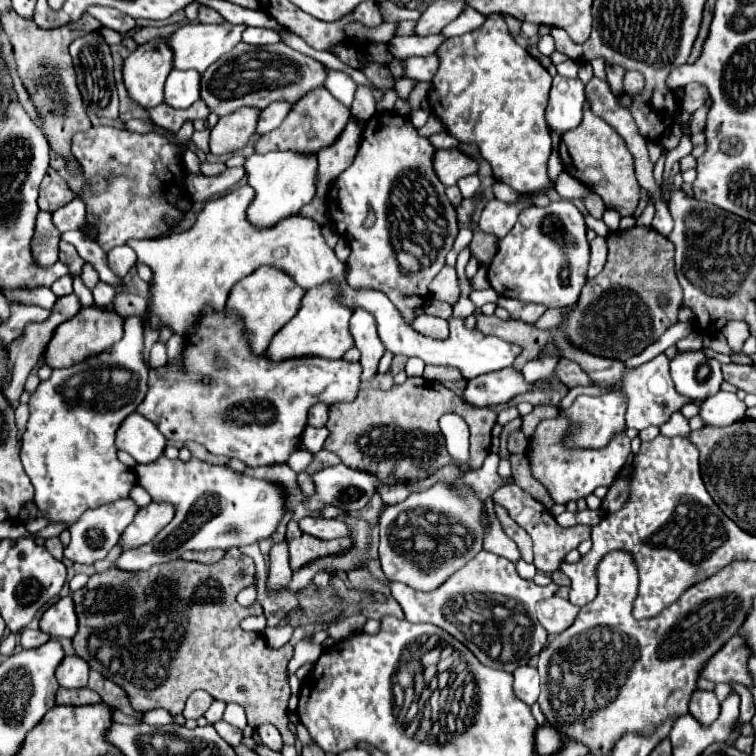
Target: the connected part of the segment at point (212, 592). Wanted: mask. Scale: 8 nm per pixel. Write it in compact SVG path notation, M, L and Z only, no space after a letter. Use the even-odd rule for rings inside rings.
M228 549L226 555L224 555L224 559L218 561L218 563L214 563L214 565L202 565L202 563L192 563L192 561L176 559L176 561L170 561L170 563L154 565L154 567L148 569L148 571L122 571L122 569L118 569L118 567L110 567L110 569L104 571L104 573L92 575L90 581L88 581L88 585L86 585L84 589L72 593L74 607L76 607L76 615L78 615L78 633L72 637L76 655L80 655L82 659L86 659L86 661L90 663L90 667L92 667L94 671L98 671L102 677L106 677L106 679L110 679L112 683L116 683L118 687L122 687L122 689L126 691L130 703L132 703L132 709L138 711L138 713L144 713L144 711L150 711L150 709L156 709L156 707L164 707L164 709L168 709L172 715L182 713L188 695L190 695L192 691L196 691L196 689L204 689L204 691L208 691L208 693L210 693L214 699L218 699L218 701L242 705L242 707L246 709L246 715L248 715L248 725L260 727L260 725L264 725L264 723L272 723L272 725L280 731L284 743L294 745L294 733L290 731L290 717L288 717L288 699L290 699L292 693L290 693L288 671L286 671L286 665L288 665L288 661L292 659L294 647L292 647L292 645L284 645L284 647L280 647L280 649L270 649L270 647L266 645L266 641L262 639L260 633L246 633L246 631L240 627L240 621L242 621L244 617L254 615L254 613L262 613L262 607L260 607L258 603L256 603L254 607L248 607L248 609L244 609L244 607L240 607L240 605L236 603L236 595L238 595L242 589L250 587L252 583L254 583L254 561L252 561L250 557L246 557L240 549ZM148 615L154 615L154 619L150 619L150 621L156 621L156 623L146 623L146 625L154 625L156 629L160 627L160 623L158 623L158 621L160 621L160 615L166 615L166 617L170 617L170 619L176 619L176 617L180 615L180 617L182 617L182 625L176 623L180 637L178 637L178 639L144 639L144 635L148 633L148 627L146 627L146 631L142 631L140 621L144 621L144 617L148 617Z

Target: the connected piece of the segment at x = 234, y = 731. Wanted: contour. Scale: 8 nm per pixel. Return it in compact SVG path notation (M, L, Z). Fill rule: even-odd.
M216 721L214 723L214 729L220 733L220 737L224 737L224 741L228 741L232 747L236 747L236 745L240 745L242 743L242 729L238 729L238 727L234 727L234 725L228 725L226 721Z

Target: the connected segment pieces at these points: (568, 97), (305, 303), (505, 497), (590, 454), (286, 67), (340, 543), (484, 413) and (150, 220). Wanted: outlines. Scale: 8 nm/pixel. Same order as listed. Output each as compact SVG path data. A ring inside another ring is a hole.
M556 75L546 107L546 123L550 131L564 135L566 131L578 127L582 121L582 107L584 83L580 79L566 79Z
M322 285L320 289L310 289L302 297L302 305L298 313L276 333L272 339L266 357L272 363L288 361L288 359L298 359L306 355L322 357L322 359L340 359L350 347L352 347L352 337L348 333L348 319L350 319L350 309L344 309L342 305L336 303L336 289L332 285Z
M518 485L500 487L500 489L492 495L492 499L494 499L494 503L502 505L502 507L510 513L510 517L512 517L518 525L522 525L522 529L528 531L528 535L530 535L532 541L534 541L534 565L536 565L536 569L542 571L542 573L552 573L552 571L556 571L556 569L558 569L558 563L566 557L568 551L576 549L584 539L590 539L590 531L592 531L590 525L574 525L574 527L568 527L568 529L566 529L566 527L560 527L560 525L554 521L552 513L550 513L540 501L536 501L534 497L530 497L530 493L526 493L524 489L520 489Z
M562 417L546 419L538 425L530 445L530 465L532 465L534 477L550 491L552 499L562 505L568 501L578 501L580 497L588 497L600 485L610 487L618 471L624 467L626 457L630 455L630 439L626 437L626 433L620 433L620 437L614 437L610 445L604 449L574 449L574 451L564 449L562 437L566 435L566 429L568 429L566 419Z
M282 41L264 47L238 43L236 49L232 49L232 53L226 53L224 57L220 57L220 61L216 61L216 65L212 65L212 69L202 73L200 97L212 113L222 117L246 105L264 109L272 101L280 99L294 103L308 91L324 85L326 75L328 73L324 63L300 51L294 51Z
M296 521L288 523L286 529L286 543L288 543L288 551L290 551L290 567L298 569L304 563L316 559L316 557L324 557L324 555L332 555L332 553L340 553L344 549L348 549L352 545L350 539L316 539L316 537L308 537L306 533L300 531Z
M424 377L406 379L404 385L390 391L362 389L354 401L330 405L326 423L330 437L324 449L334 451L344 465L354 469L368 469L380 477L420 479L450 461L444 435L438 427L438 419L444 413L456 413L468 423L472 435L470 465L480 467L490 449L490 431L496 423L496 413L468 405L440 381L428 381Z
M92 127L72 137L72 155L84 169L84 187L78 197L86 203L86 223L92 225L94 241L104 251L124 245L128 239L158 239L182 223L184 211L180 209L180 199L188 195L186 171L180 145L172 143L168 137L156 131L140 135L118 127ZM166 217L170 217L174 225L166 223Z

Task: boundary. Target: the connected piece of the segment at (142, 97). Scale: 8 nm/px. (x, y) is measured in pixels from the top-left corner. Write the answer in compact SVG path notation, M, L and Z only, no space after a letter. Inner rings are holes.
M152 39L152 41L140 45L124 61L124 85L126 85L130 99L140 109L152 109L152 107L160 105L164 101L164 95L162 95L164 81L170 71L172 71L172 53L168 53L168 45L164 45L164 39Z

